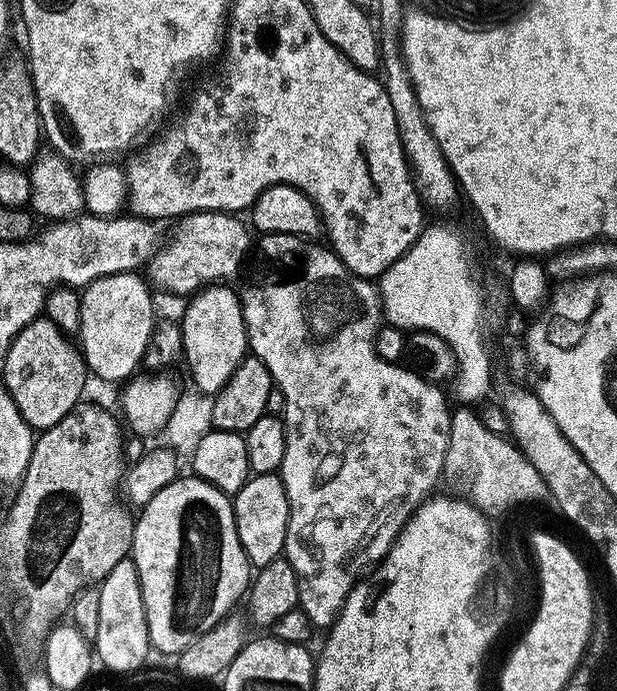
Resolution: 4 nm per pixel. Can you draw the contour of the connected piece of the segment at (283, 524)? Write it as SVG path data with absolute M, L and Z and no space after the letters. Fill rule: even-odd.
M253 475L248 484L242 486L241 492L234 496L234 507L238 538L242 550L248 555L249 565L253 569L261 570L281 559L284 556L288 527L292 521L290 498L286 494L283 479L279 475Z

